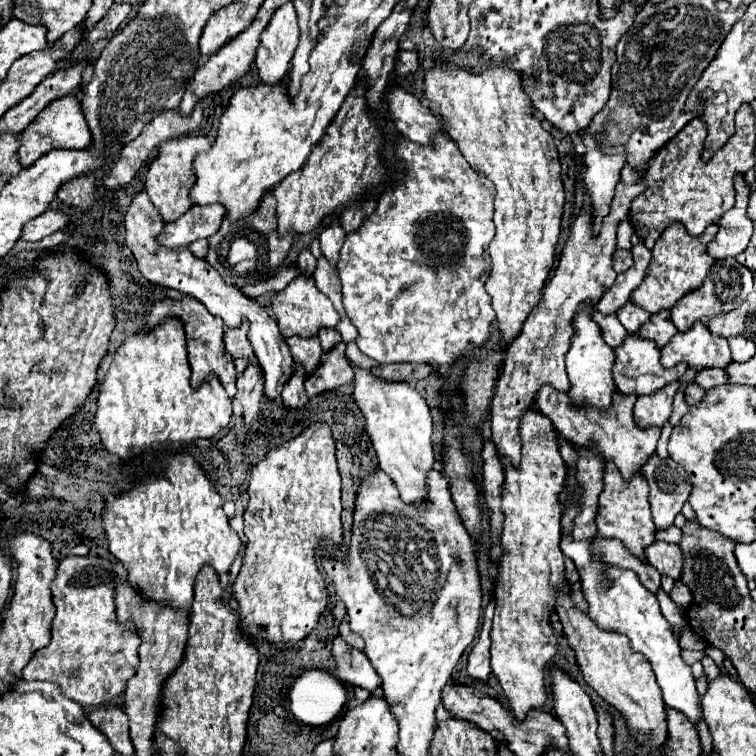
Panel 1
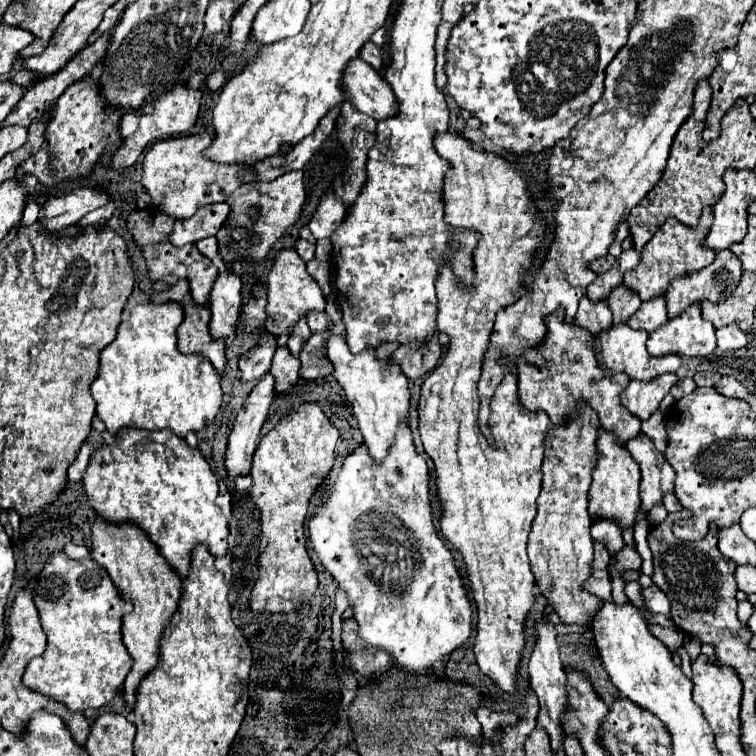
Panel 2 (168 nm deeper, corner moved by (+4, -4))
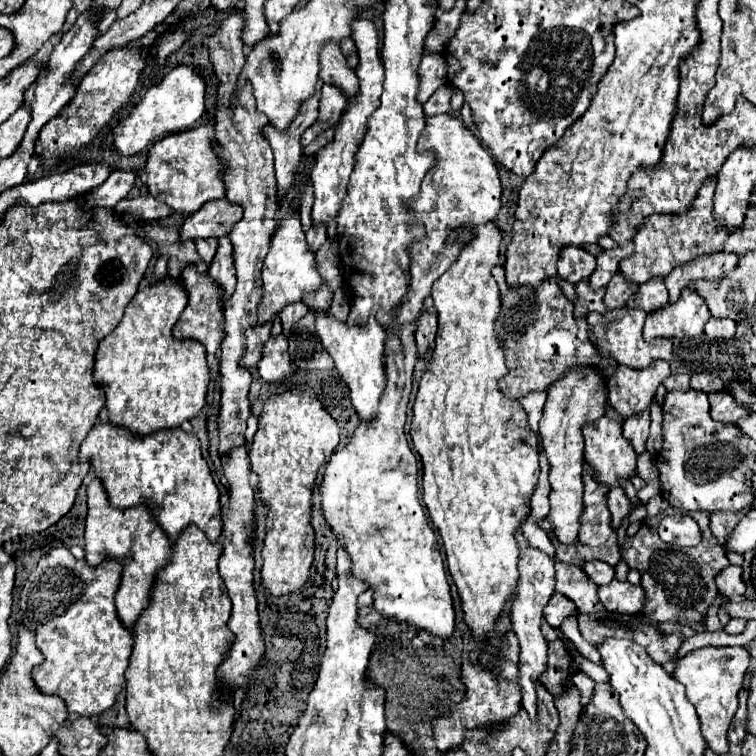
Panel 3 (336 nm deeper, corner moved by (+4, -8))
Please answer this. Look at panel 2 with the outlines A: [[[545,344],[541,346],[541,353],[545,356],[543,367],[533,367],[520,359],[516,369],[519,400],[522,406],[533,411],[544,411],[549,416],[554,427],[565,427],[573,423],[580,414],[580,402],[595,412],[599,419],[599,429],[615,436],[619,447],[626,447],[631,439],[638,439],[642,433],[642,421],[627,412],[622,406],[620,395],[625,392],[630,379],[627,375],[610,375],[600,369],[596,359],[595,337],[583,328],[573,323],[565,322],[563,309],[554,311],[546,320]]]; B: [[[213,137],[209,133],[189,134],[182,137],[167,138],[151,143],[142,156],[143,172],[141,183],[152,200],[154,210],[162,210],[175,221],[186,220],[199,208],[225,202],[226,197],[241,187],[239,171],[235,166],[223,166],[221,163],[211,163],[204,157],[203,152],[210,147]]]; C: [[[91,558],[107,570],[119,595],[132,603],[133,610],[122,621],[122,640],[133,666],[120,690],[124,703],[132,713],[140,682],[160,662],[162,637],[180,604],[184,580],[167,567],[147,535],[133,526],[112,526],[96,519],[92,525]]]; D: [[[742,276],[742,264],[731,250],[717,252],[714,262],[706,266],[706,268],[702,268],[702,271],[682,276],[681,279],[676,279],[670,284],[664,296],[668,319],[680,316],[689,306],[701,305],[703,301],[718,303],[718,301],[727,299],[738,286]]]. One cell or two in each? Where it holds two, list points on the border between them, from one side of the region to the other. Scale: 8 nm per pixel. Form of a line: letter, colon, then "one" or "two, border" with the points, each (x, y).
A: one
B: one
C: one
D: one

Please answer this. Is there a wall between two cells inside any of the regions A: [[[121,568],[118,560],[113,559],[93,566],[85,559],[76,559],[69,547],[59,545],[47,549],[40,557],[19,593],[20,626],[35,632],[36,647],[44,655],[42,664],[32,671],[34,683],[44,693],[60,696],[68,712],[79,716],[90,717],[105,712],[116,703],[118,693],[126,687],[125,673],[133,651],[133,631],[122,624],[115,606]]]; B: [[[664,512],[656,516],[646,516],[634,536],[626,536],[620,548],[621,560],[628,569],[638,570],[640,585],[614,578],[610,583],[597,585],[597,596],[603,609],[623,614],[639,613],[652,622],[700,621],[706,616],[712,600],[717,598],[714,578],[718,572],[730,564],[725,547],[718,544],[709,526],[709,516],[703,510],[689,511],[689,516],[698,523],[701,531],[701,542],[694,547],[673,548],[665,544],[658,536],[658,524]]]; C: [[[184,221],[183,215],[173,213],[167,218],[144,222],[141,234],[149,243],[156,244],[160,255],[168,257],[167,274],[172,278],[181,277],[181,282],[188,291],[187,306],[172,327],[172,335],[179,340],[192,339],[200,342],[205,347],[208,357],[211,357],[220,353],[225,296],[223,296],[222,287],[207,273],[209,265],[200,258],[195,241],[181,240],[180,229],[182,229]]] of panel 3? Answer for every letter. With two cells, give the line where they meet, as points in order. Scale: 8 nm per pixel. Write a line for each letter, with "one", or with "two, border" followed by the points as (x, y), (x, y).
A: one
B: two, border (639, 586), (644, 594), (644, 602), (641, 610), (638, 612)
C: two, border (206, 272), (199, 270), (190, 263), (181, 272), (181, 276)

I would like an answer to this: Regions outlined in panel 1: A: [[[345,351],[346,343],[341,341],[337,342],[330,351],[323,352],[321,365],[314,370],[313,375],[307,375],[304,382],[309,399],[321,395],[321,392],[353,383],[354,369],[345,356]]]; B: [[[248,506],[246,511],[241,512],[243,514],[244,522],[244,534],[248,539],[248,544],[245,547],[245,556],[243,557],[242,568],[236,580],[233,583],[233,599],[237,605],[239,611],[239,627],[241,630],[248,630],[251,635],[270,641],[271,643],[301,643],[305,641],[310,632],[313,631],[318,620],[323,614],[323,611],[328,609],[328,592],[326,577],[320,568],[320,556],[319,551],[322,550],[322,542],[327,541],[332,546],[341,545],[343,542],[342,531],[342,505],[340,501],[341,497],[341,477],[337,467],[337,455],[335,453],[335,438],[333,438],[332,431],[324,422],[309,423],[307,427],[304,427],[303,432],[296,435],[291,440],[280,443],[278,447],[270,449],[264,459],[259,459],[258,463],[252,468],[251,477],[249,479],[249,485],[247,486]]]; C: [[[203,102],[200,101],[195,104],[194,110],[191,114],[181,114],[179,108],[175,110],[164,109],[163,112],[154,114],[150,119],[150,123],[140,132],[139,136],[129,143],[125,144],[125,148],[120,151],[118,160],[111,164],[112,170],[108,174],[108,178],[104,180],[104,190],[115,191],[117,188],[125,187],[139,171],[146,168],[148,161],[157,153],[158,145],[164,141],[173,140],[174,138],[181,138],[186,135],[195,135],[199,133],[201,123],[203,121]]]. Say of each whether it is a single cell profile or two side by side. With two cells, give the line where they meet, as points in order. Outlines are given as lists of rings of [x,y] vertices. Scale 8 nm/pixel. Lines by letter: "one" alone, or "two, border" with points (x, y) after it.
A: one
B: one
C: one

